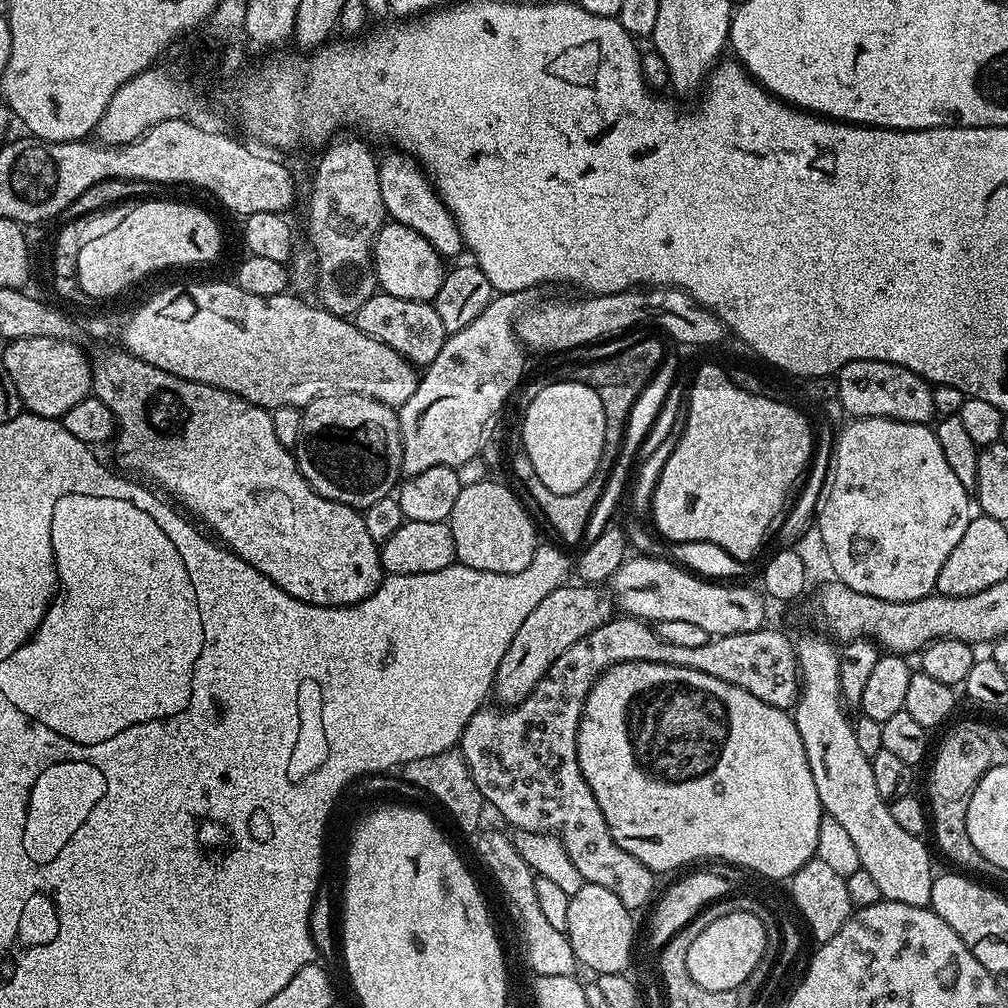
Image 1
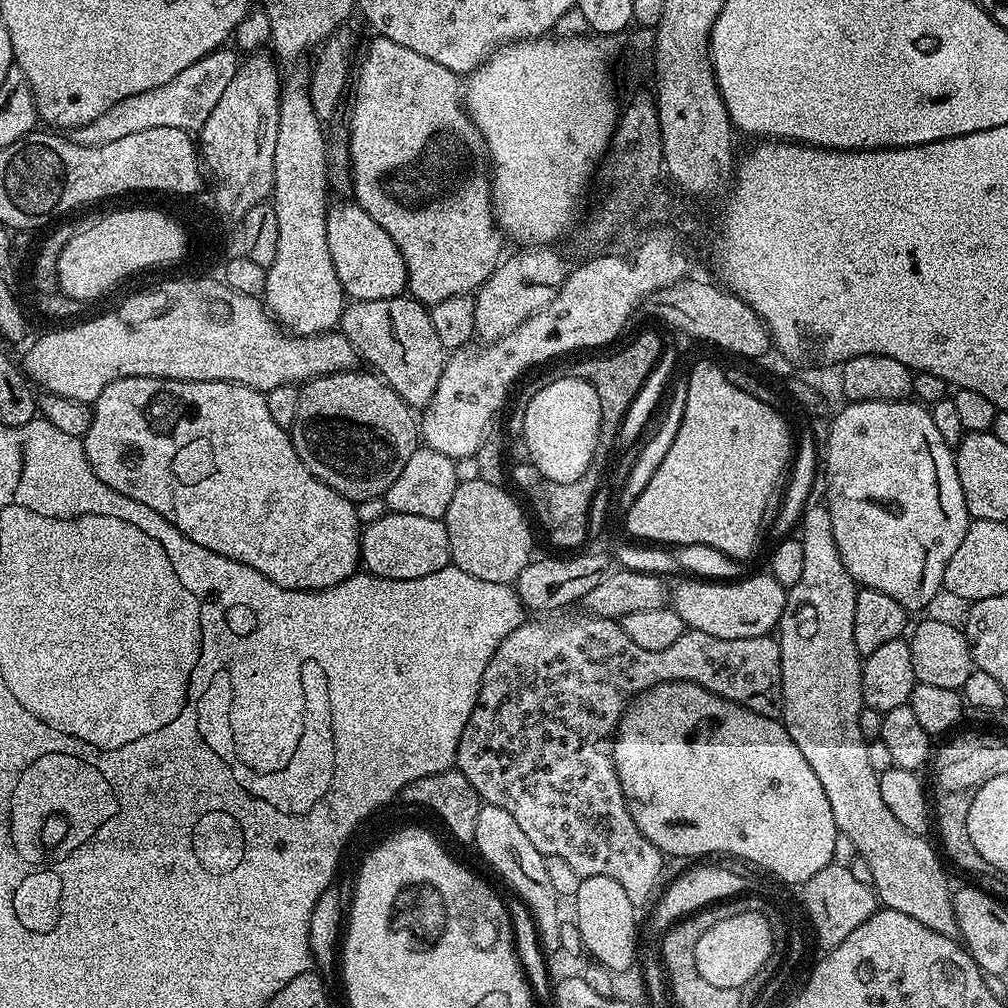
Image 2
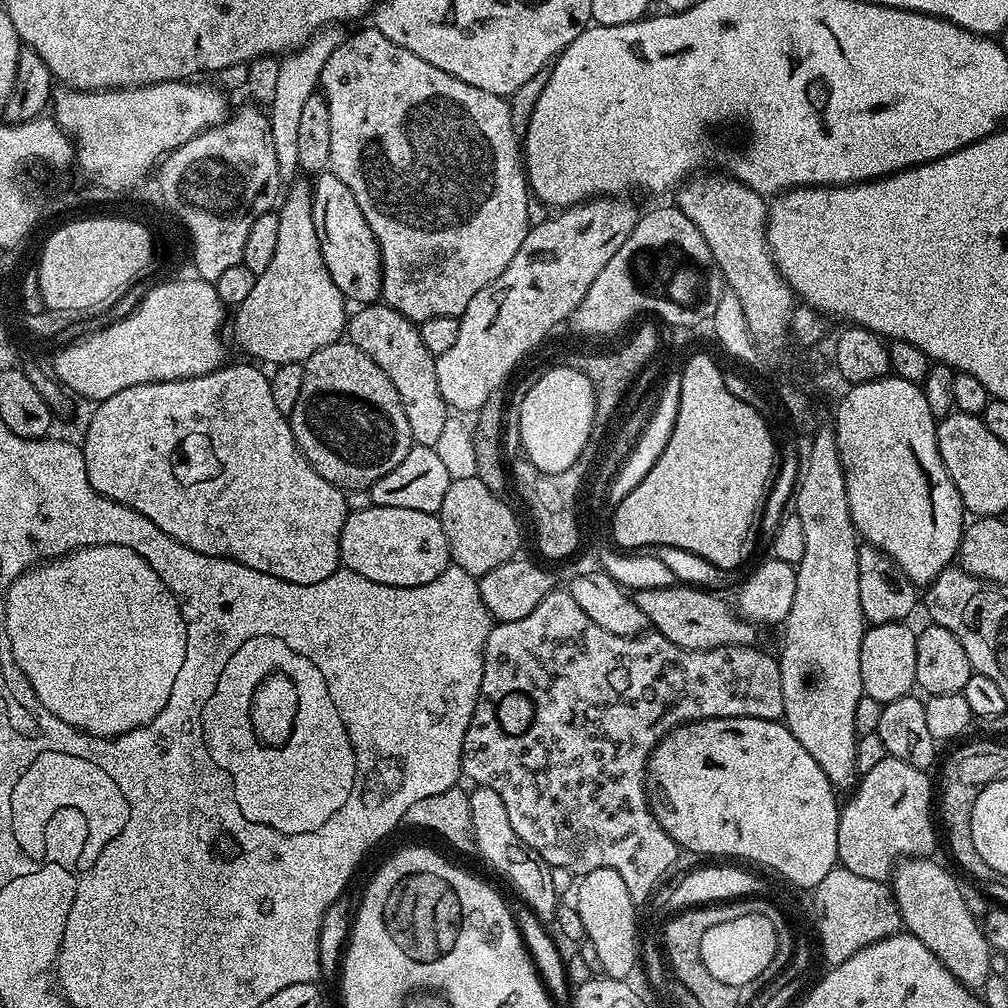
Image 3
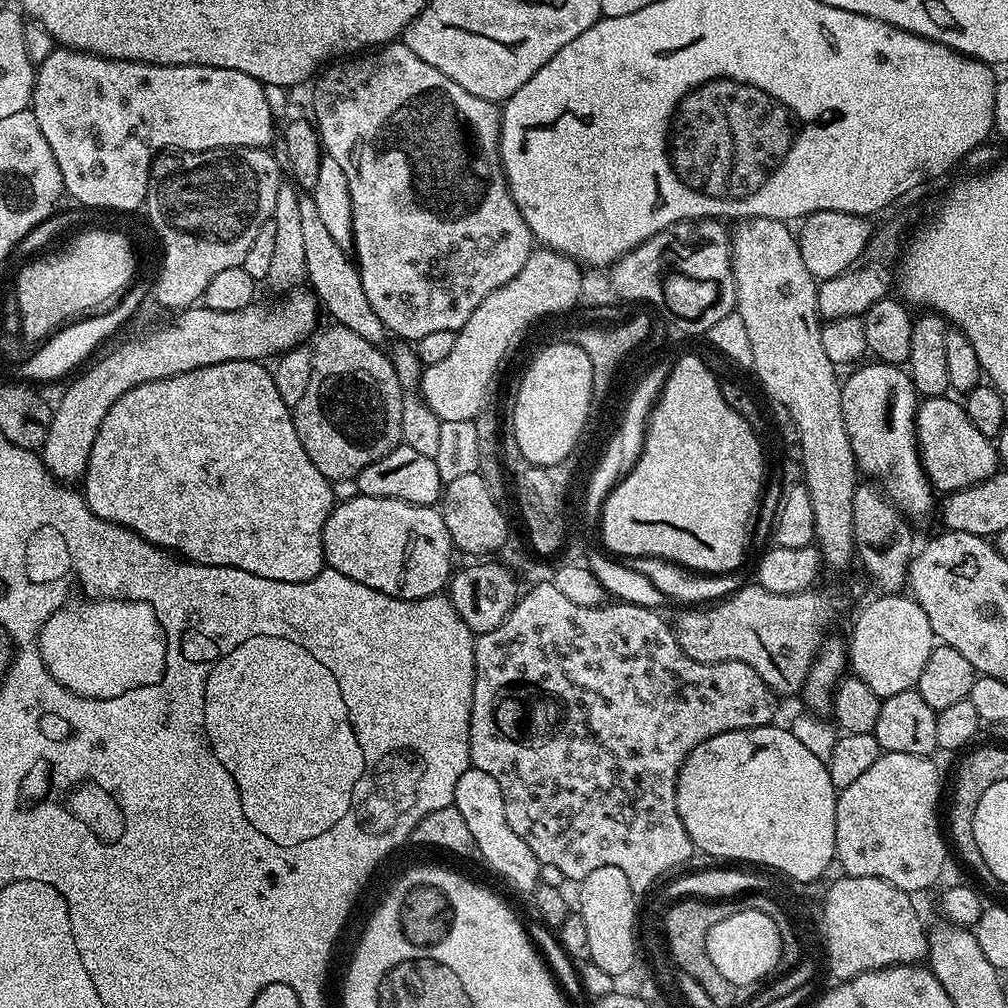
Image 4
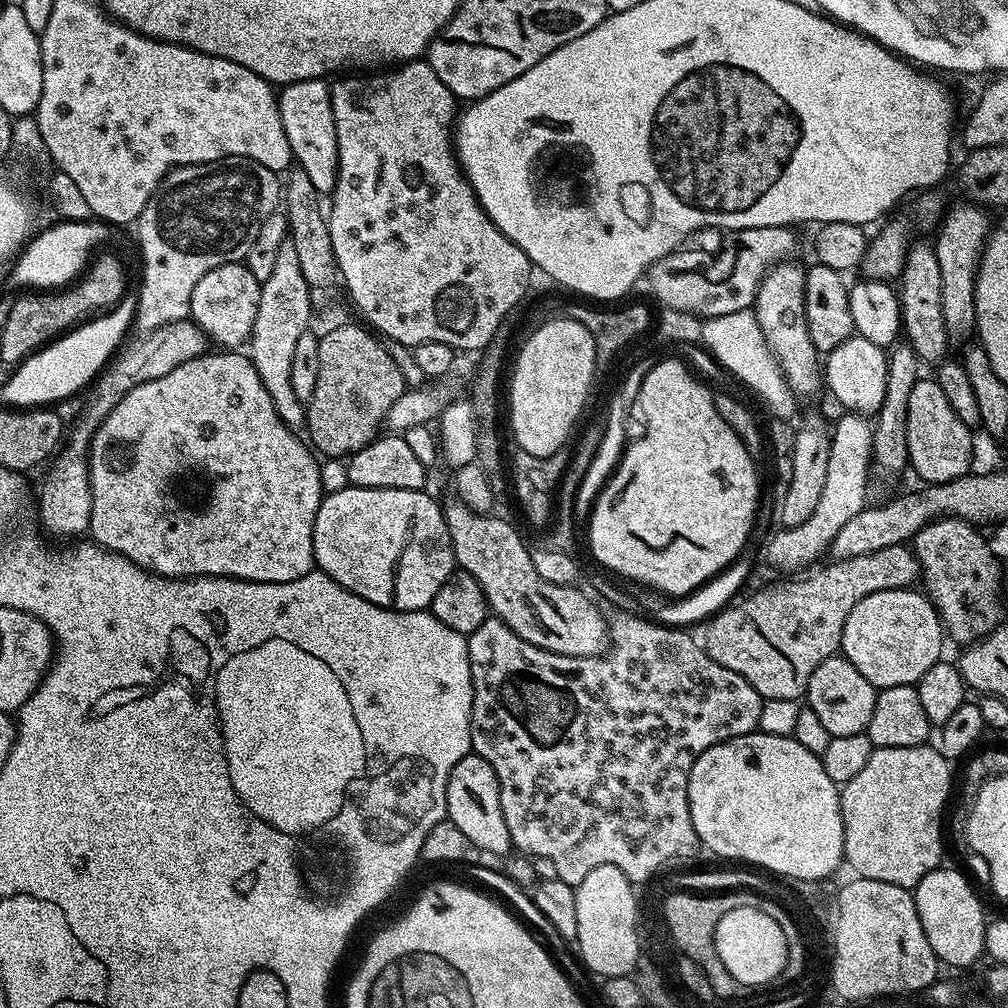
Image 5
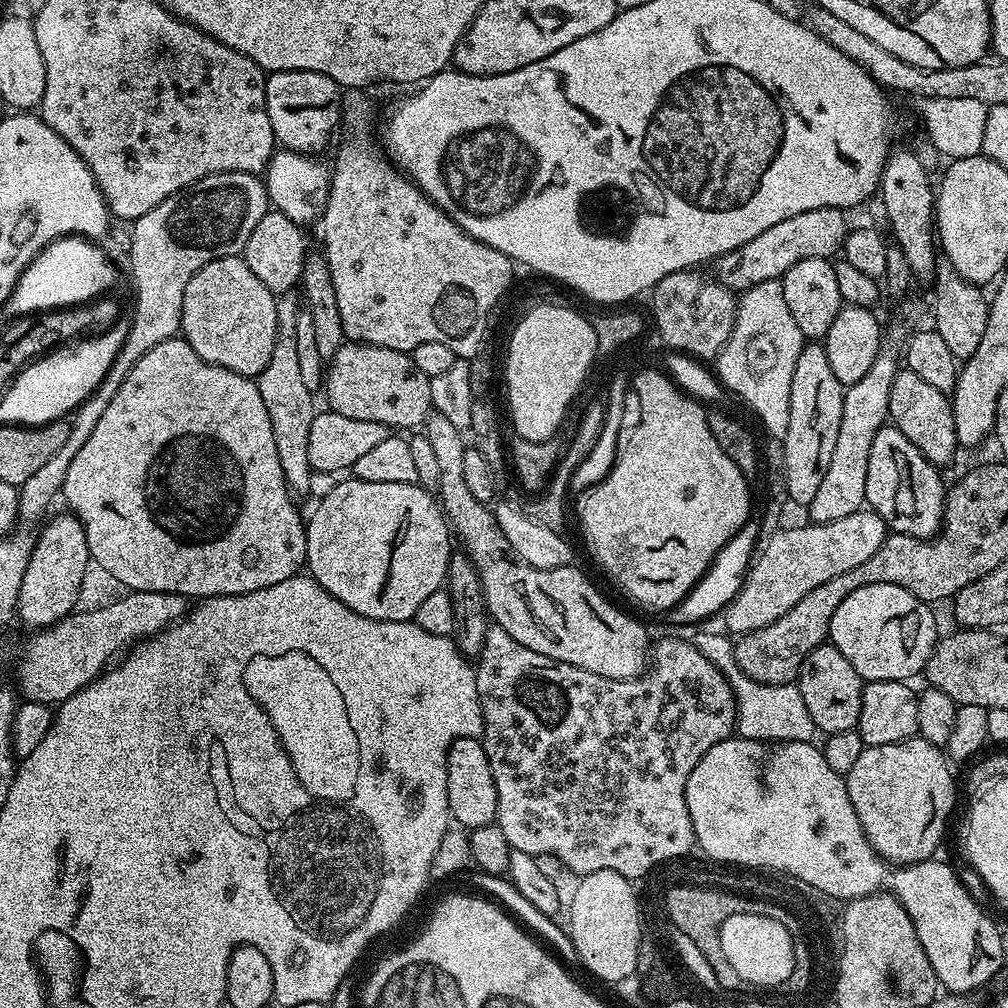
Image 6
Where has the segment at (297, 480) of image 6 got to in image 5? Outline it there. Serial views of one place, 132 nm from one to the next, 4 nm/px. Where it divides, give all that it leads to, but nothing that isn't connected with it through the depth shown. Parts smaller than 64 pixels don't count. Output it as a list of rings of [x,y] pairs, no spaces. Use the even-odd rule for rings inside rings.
[[[284,246],[272,264],[268,281],[265,279],[260,289],[258,318],[250,337],[250,359],[258,370],[258,378],[262,378],[262,386],[266,386],[266,394],[270,394],[270,402],[274,402],[274,410],[285,426],[293,430],[305,427],[306,404],[294,394],[291,366],[295,347],[305,339],[308,319],[313,319],[313,316],[310,290],[302,266],[298,266],[298,254],[292,247]]]

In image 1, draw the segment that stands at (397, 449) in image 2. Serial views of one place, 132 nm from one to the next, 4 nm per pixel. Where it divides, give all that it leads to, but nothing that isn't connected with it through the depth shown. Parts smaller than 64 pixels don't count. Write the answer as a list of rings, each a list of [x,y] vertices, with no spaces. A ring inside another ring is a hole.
[[[334,392],[330,396],[320,396],[304,405],[301,411],[301,433],[298,434],[294,455],[296,467],[319,496],[357,510],[368,509],[379,499],[393,495],[402,480],[402,438],[397,409],[378,402],[372,396],[363,396],[361,392]]]

